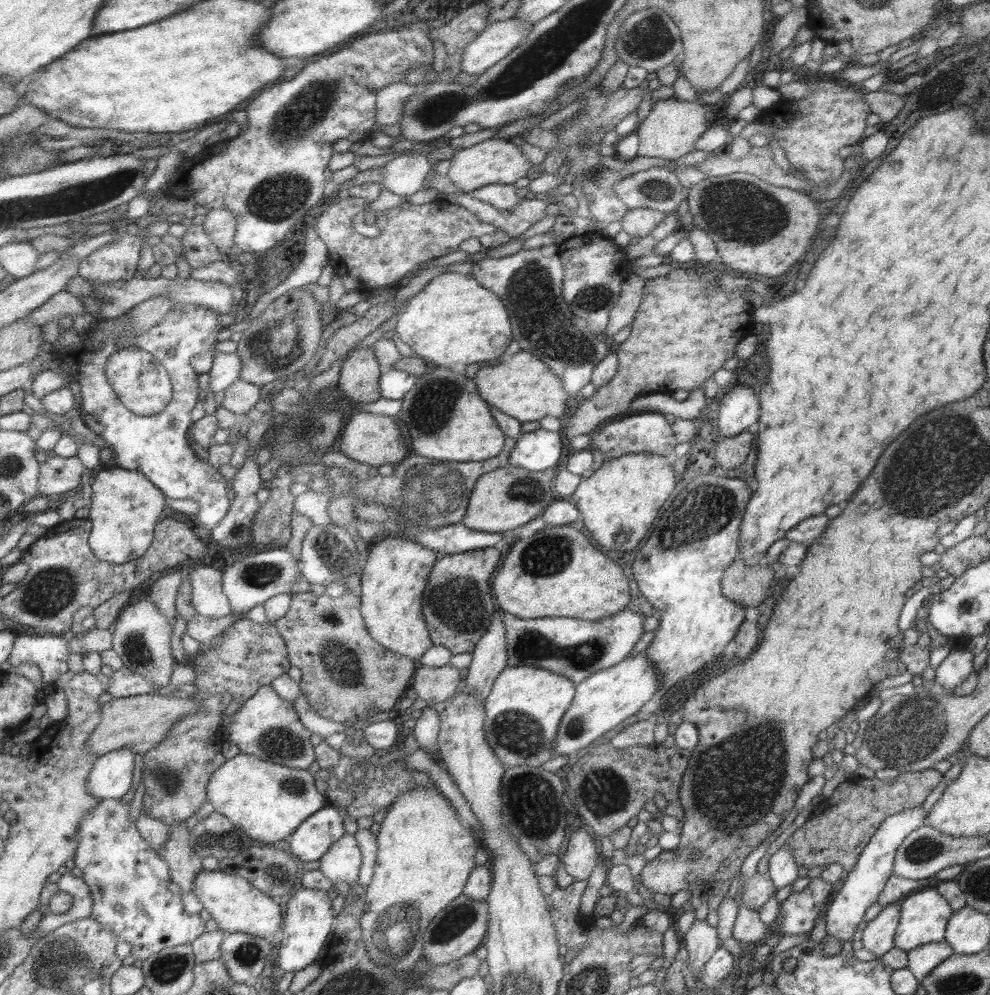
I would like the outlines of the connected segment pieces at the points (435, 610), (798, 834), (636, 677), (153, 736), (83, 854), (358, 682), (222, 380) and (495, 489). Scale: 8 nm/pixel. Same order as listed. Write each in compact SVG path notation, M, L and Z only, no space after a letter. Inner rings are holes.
M494 547L445 555L430 569L423 594L423 616L433 645L445 646L451 654L470 653L487 630L495 608L490 579L501 560Z
M934 768L921 772L899 773L893 782L879 781L875 777L869 780L853 774L841 782L829 798L814 802L811 815L802 827L797 827L786 839L786 846L790 848L797 867L812 869L825 868L832 863L840 865L843 872L832 884L833 893L836 893L843 884L843 876L853 869L863 847L880 822L896 812L921 806L926 796L941 780L942 774Z
M644 652L623 659L611 668L605 668L584 678L575 685L574 697L563 713L553 739L553 756L570 756L585 748L617 724L627 720L659 690L660 676L646 659Z
M171 693L111 697L108 702L101 704L99 721L97 727L89 733L89 738L85 741L85 752L99 757L113 750L119 750L119 748L131 748L133 754L145 754L165 739L165 735L170 733L175 722L199 707L199 701L189 697L175 697Z
M118 799L100 801L81 820L77 834L78 841L73 861L75 867L83 873L82 880L89 887L92 907L88 917L109 930L117 943L128 942L132 946L130 956L137 960L145 960L162 948L191 944L192 940L205 930L204 922L199 915L185 913L180 895L170 893L167 889L167 884L170 882L167 864L147 844L147 841L141 838L135 823L129 821L129 802L123 804Z
M349 590L336 598L312 592L293 593L288 611L273 622L285 643L288 663L302 672L298 683L308 704L319 717L344 725L372 717L377 712L395 711L417 667L413 659L387 650L369 636L360 613L359 599L358 593Z
M237 351L212 354L212 367L209 374L209 391L217 393L225 391L233 382L239 379L241 361Z
M508 464L483 473L473 485L461 523L475 532L499 533L527 524L558 498L551 481L557 471L556 467L544 471L528 471Z

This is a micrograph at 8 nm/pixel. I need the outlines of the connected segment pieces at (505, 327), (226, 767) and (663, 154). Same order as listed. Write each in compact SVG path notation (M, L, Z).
M447 272L435 276L407 300L394 331L419 358L437 366L463 369L467 364L495 360L513 339L512 328L501 300L481 288L470 275Z
M241 753L224 760L211 774L206 798L214 812L226 816L256 844L273 844L288 839L308 816L328 804L317 791L309 770L288 768Z
M675 96L653 100L647 117L635 127L638 138L637 156L650 156L675 161L694 150L697 137L713 122L710 108L696 101L679 101Z

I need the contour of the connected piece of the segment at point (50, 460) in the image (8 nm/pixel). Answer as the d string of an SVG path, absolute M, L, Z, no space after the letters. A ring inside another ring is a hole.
M77 455L67 458L47 457L40 466L40 493L50 497L51 494L63 494L80 486L83 464Z

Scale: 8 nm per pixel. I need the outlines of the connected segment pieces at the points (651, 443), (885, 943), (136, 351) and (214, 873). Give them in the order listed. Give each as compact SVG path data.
M649 411L629 415L622 419L616 418L602 427L590 439L589 448L597 448L605 459L636 452L652 452L671 459L673 448L677 443L669 422L665 420L663 414Z
M898 903L885 905L875 918L866 922L860 938L865 950L878 957L894 947L899 909Z
M125 346L114 352L104 363L105 378L117 399L133 414L151 416L161 412L171 401L172 386L164 366L136 346Z
M201 870L192 882L192 890L202 908L210 914L219 929L226 933L240 932L270 939L282 926L279 905L265 893L239 876L223 874L219 870Z

